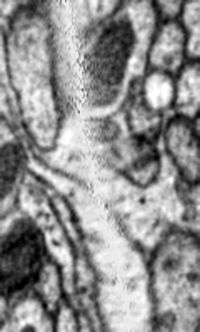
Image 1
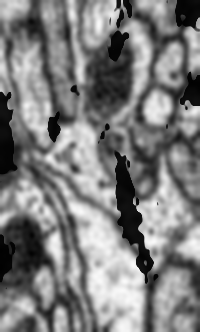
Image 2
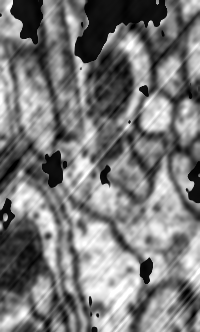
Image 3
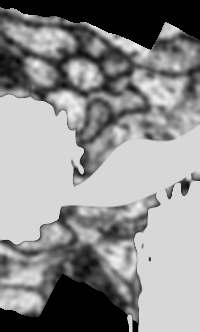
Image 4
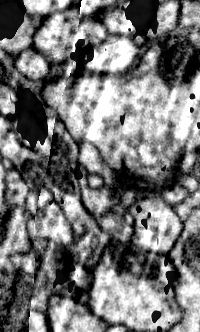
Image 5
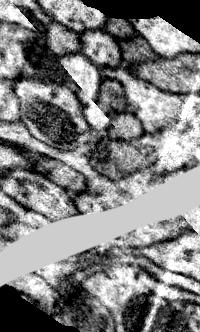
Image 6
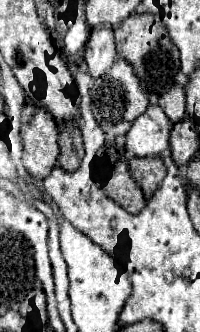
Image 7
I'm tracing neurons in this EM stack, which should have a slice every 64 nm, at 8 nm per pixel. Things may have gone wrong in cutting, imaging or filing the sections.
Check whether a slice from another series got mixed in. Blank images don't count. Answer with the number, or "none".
5

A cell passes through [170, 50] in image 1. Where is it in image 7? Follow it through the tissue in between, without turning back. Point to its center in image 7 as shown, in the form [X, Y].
[174, 103]

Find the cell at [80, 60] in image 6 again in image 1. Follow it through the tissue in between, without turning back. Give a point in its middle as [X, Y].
[158, 92]

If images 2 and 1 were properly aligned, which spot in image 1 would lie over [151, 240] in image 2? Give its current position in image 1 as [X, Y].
[148, 231]

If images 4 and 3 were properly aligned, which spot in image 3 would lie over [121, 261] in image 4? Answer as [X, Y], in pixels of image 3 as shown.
[20, 201]

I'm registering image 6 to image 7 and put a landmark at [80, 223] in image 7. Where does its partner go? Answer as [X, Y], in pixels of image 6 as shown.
[154, 241]

